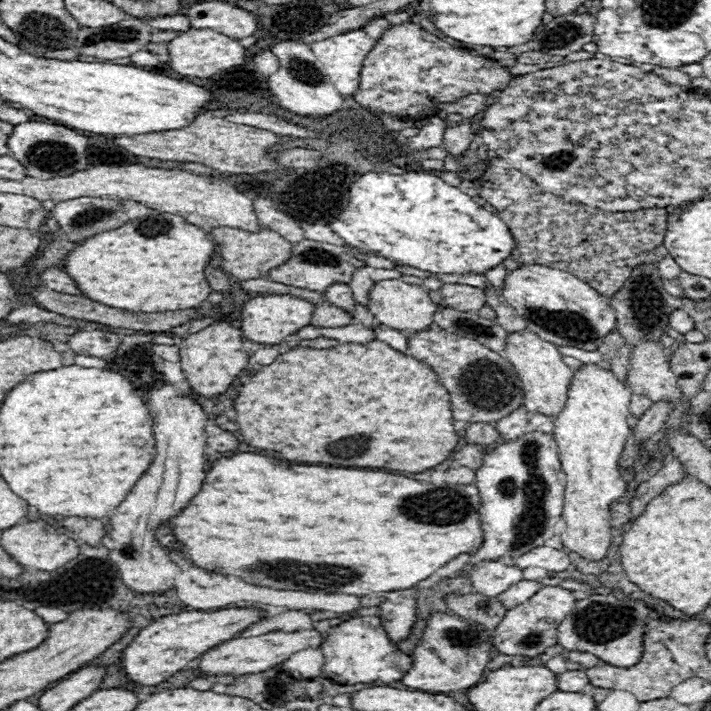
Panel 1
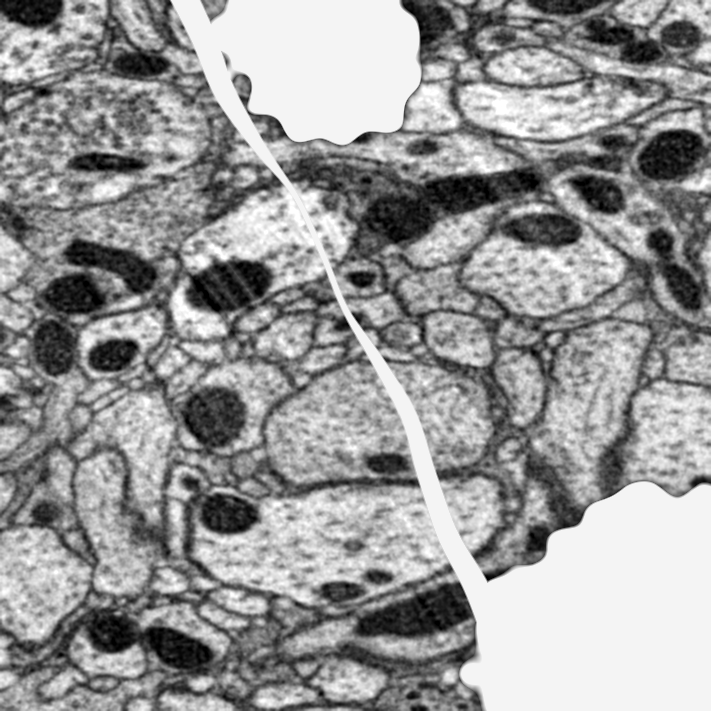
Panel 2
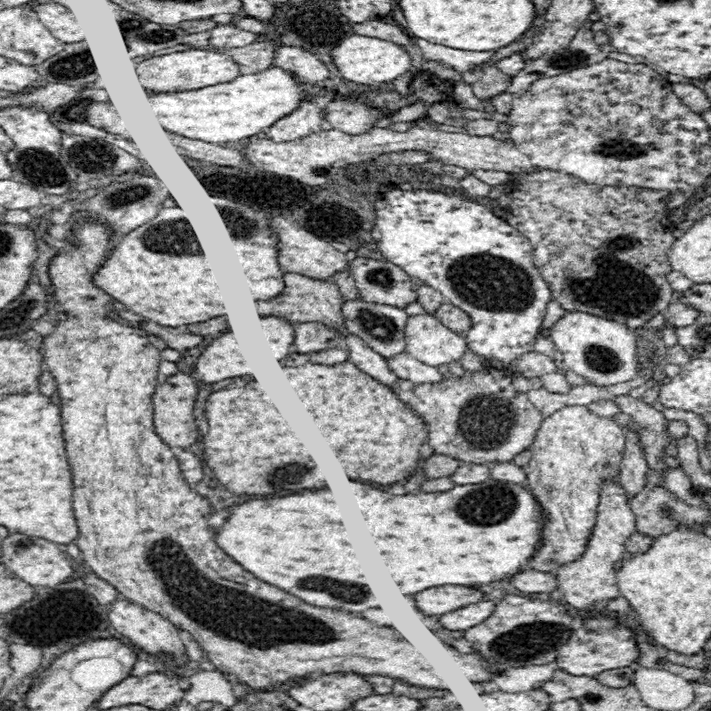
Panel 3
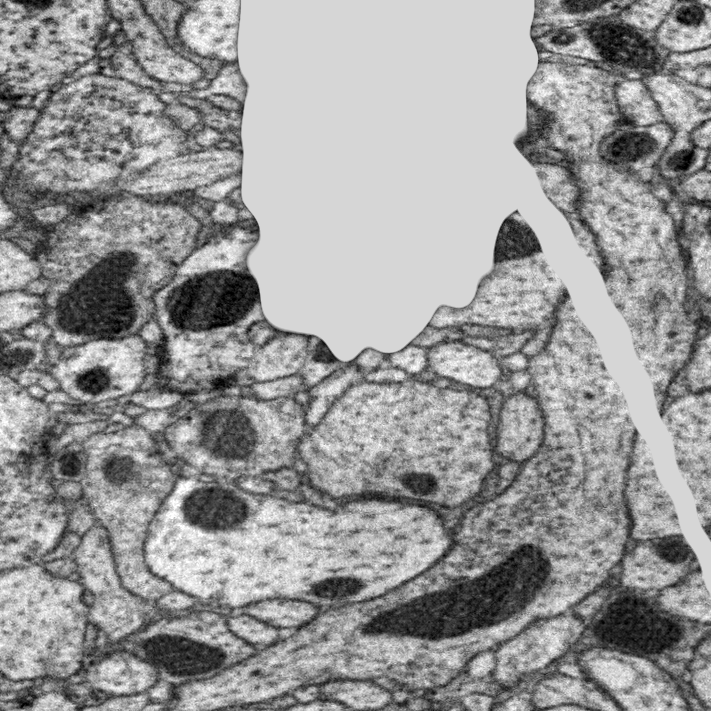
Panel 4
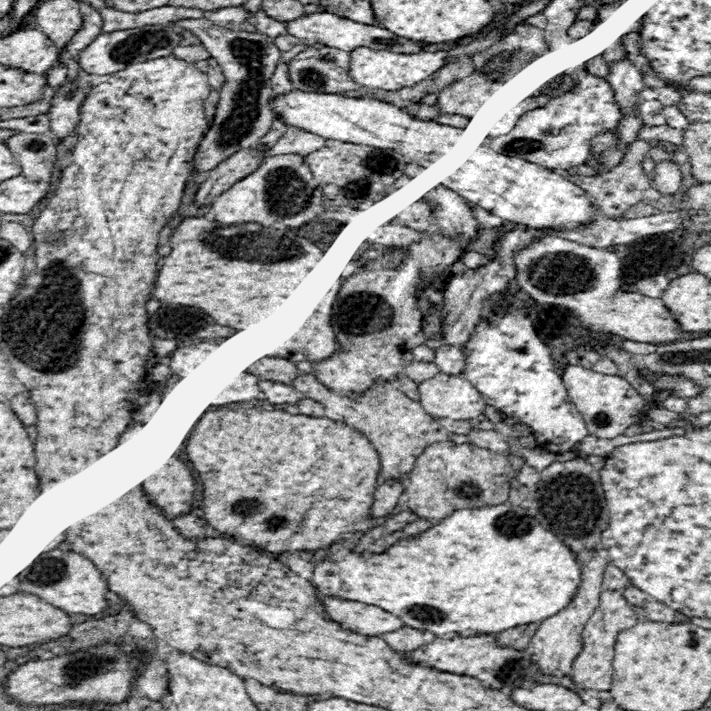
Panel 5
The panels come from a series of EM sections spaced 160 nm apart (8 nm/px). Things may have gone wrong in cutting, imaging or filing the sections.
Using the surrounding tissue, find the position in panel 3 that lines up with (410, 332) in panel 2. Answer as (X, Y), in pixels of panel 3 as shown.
(315, 326)

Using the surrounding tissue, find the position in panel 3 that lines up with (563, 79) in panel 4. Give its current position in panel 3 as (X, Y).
(174, 76)

